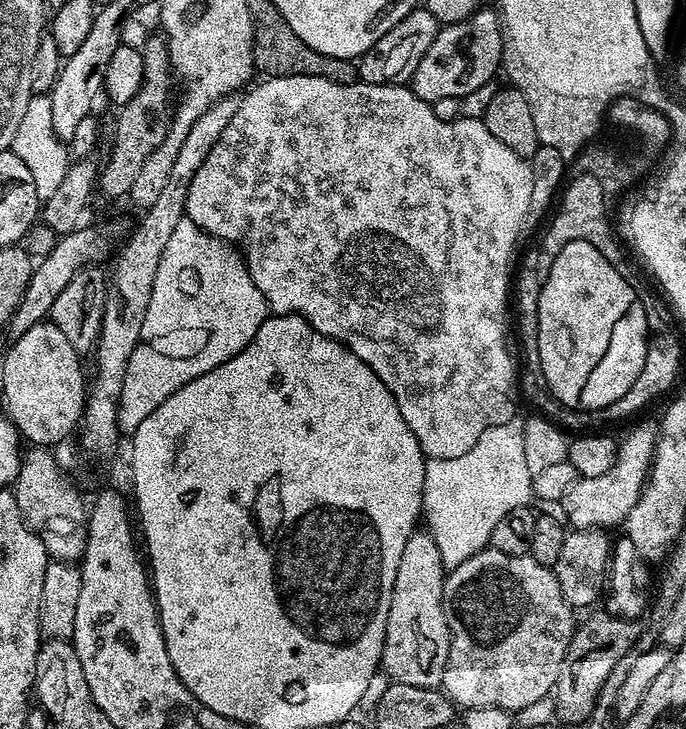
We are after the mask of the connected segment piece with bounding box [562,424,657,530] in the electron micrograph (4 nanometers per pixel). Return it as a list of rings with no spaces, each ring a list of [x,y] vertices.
[[[640,424],[637,428],[632,428],[628,432],[628,437],[622,439],[616,446],[616,460],[610,466],[610,470],[606,470],[604,474],[598,474],[598,478],[580,478],[572,485],[572,488],[564,496],[562,507],[568,515],[567,523],[576,530],[587,530],[590,528],[599,528],[601,530],[609,530],[615,524],[623,525],[627,521],[630,510],[638,502],[640,492],[644,488],[644,482],[648,478],[648,467],[652,464],[652,454],[656,449],[656,433],[657,429],[652,428],[648,424]]]

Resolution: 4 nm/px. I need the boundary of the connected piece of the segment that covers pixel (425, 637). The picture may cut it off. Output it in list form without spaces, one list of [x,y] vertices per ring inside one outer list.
[[[427,530],[413,532],[406,542],[406,550],[402,550],[402,562],[398,562],[398,574],[390,594],[390,614],[386,618],[386,638],[380,655],[380,668],[389,676],[389,681],[434,689],[443,685],[446,658],[450,650],[450,634],[444,617],[445,575],[446,569],[440,561],[434,538]]]

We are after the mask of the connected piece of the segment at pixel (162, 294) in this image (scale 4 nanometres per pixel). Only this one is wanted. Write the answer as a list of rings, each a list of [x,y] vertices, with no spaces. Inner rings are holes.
[[[195,226],[176,228],[174,234],[170,234],[170,242],[166,242],[166,250],[162,250],[162,258],[158,258],[158,274],[154,274],[142,334],[138,346],[134,346],[130,354],[130,362],[126,362],[126,378],[122,378],[118,410],[121,433],[135,432],[150,414],[154,414],[154,410],[158,410],[158,406],[162,406],[162,402],[166,402],[166,398],[170,398],[170,394],[174,394],[174,390],[234,358],[234,354],[242,351],[254,334],[258,334],[258,326],[262,326],[269,315],[268,300],[262,290],[254,286],[254,278],[250,278],[243,255],[233,245]]]

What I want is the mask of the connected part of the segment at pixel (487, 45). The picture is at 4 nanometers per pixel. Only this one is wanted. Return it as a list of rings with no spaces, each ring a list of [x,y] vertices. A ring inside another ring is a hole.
[[[482,6],[462,22],[445,24],[426,50],[426,58],[418,62],[410,81],[412,93],[420,100],[434,101],[447,96],[467,98],[476,92],[501,67],[503,50],[502,25],[499,15]]]

